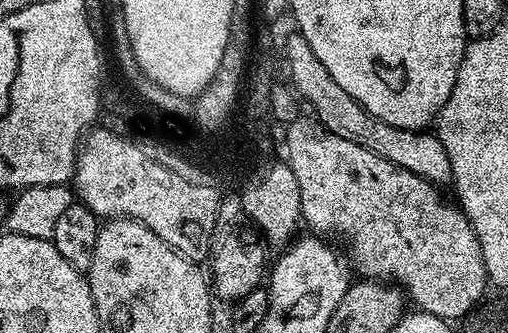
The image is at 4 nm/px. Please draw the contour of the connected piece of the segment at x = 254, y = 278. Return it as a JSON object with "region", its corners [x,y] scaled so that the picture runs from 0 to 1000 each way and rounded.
{"region":[[[441,592],[431,613],[427,673],[415,712],[411,856],[417,874],[429,892],[433,883],[449,913],[461,913],[490,877],[512,868],[522,835],[522,802],[528,796],[524,757],[528,760],[520,718],[478,634],[476,604],[469,592]]]}

